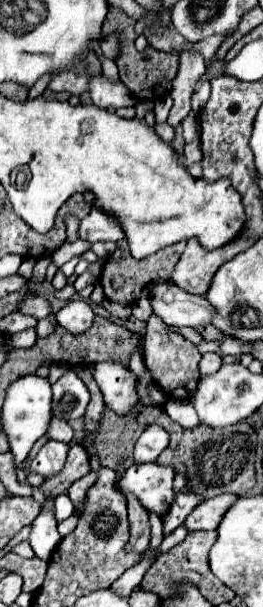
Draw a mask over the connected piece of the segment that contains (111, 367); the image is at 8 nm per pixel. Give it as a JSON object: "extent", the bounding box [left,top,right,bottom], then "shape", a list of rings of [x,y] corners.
{"extent":[91,360,139,414],"shape":[[[117,360],[93,364],[91,372],[103,392],[107,408],[117,414],[127,414],[133,410],[133,406],[139,402],[135,392],[137,376],[133,372],[123,368]]]}

